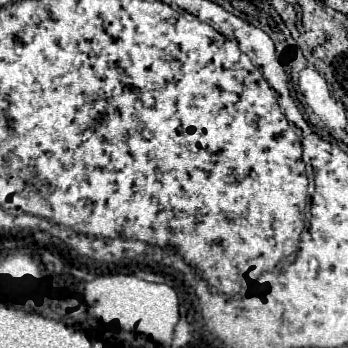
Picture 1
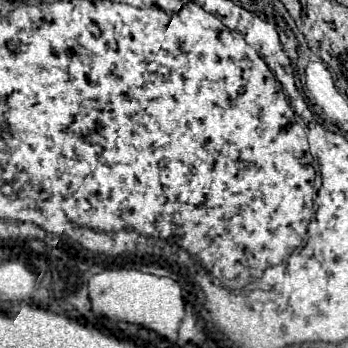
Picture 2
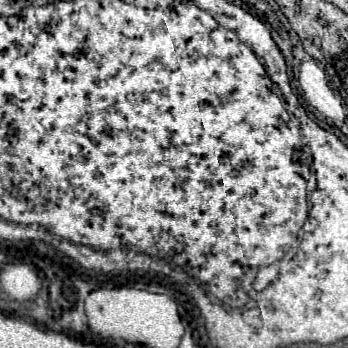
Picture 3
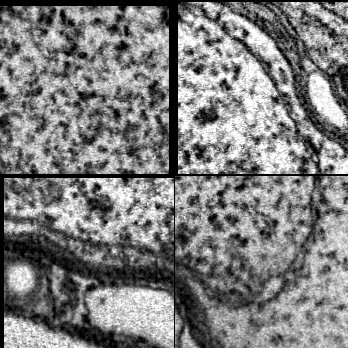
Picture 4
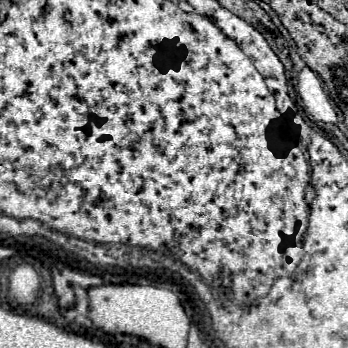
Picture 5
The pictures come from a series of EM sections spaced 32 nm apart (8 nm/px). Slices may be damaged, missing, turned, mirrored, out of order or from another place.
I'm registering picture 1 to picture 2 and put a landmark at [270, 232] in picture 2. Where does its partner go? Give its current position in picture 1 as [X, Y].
[265, 240]

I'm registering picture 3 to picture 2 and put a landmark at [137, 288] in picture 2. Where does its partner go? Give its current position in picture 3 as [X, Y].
[134, 305]

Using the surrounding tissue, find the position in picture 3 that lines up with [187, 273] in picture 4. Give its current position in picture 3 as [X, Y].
[188, 280]

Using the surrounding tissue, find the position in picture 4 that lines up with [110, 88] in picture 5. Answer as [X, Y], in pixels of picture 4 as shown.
[111, 96]

